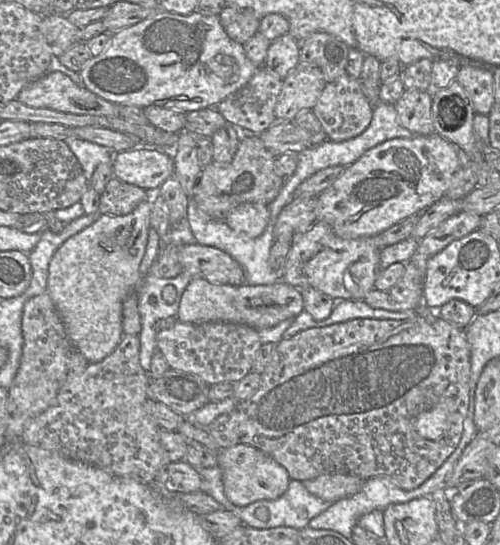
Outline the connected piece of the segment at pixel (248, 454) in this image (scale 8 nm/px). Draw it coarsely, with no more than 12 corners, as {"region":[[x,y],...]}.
{"region":[[247,444],[220,449],[224,494],[236,506],[277,499],[288,471]]}

